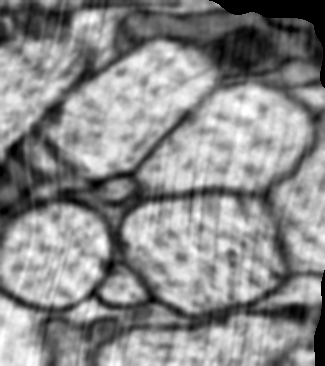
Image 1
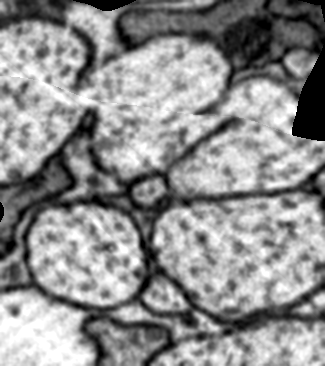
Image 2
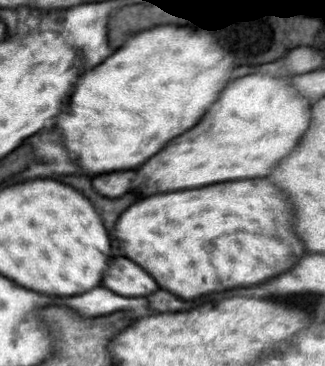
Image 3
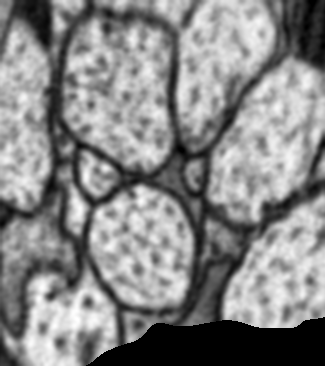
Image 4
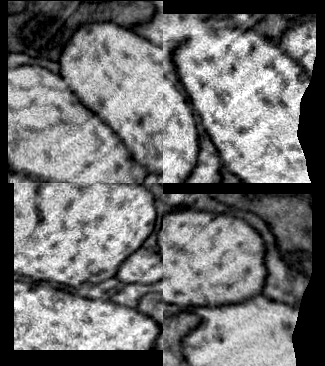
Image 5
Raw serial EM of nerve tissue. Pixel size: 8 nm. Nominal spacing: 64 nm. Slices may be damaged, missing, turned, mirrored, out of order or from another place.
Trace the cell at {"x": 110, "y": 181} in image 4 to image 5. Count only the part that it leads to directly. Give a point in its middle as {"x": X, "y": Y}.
{"x": 143, "y": 268}

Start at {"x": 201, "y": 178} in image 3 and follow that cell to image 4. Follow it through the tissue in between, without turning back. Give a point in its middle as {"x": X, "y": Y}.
{"x": 227, "y": 41}

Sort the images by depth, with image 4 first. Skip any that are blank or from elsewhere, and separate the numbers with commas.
4, 3, 1, 2, 5

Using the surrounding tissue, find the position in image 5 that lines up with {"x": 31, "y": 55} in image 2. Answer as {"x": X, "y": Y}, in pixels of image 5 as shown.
{"x": 241, "y": 77}

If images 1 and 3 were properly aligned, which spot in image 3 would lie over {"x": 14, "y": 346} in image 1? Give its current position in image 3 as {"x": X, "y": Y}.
{"x": 18, "y": 332}

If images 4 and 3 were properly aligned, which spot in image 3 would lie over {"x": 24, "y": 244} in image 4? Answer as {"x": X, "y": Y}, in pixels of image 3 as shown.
{"x": 73, "y": 358}

